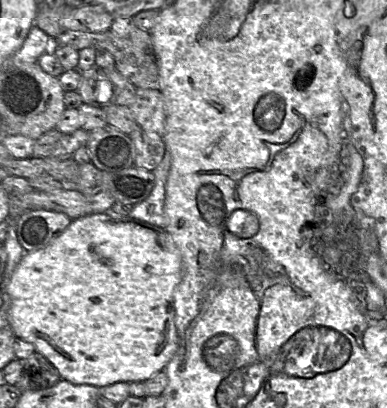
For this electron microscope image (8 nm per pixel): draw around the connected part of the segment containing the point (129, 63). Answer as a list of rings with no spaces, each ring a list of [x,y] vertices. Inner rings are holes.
[[[136,28],[128,37],[120,37],[111,29],[105,32],[93,33],[85,31],[65,31],[58,37],[52,37],[55,46],[70,46],[78,51],[87,47],[103,47],[107,49],[115,61],[115,68],[135,87],[160,90],[160,74],[157,58],[149,31]]]

